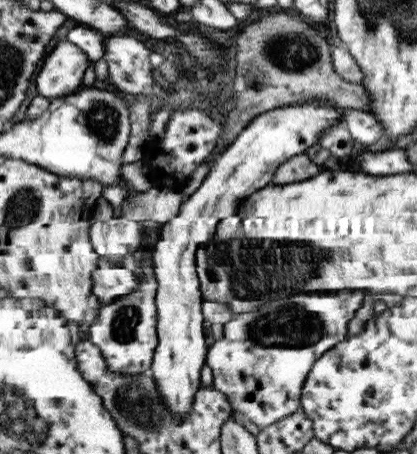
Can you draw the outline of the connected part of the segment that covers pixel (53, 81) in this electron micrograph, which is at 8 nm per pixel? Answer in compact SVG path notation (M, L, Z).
M68 40L59 42L42 64L35 79L38 95L51 101L58 97L75 94L84 87L83 77L93 65L87 53Z

